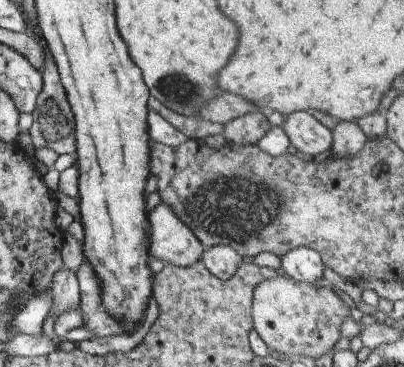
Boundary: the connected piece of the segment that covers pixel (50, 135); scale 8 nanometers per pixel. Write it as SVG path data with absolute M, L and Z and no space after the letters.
M45 51L40 68L42 76L42 89L38 92L34 109L30 112L32 123L28 134L34 148L49 148L55 154L73 154L75 148L73 117L60 83L55 63L49 52Z

